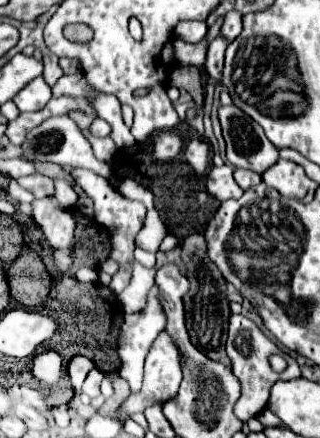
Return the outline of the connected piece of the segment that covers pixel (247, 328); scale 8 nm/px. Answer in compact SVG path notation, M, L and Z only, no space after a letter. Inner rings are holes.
M231 315L229 317L229 335L227 335L227 355L231 359L231 369L233 375L239 379L241 383L241 397L235 403L235 415L241 421L249 421L251 417L257 417L267 401L269 401L269 389L273 387L275 381L285 379L285 377L301 377L299 373L299 365L293 357L289 357L287 353L283 353L271 339L267 339L261 329L247 317L243 315ZM271 355L283 355L287 361L287 369L283 373L275 373L269 365L269 357Z

